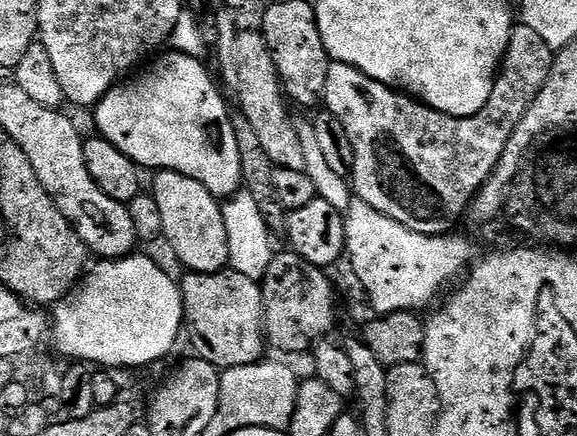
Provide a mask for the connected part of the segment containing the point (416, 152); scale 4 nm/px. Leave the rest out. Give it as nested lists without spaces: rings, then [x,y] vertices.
[[[523,25],[515,26],[494,81],[492,97],[488,97],[488,105],[484,105],[480,113],[470,115],[467,119],[456,119],[453,115],[440,113],[393,87],[384,86],[352,65],[331,62],[324,107],[329,114],[336,116],[340,125],[344,125],[344,130],[348,132],[348,141],[352,141],[353,194],[372,205],[372,209],[376,209],[384,217],[392,217],[392,221],[416,233],[451,234],[455,230],[454,226],[469,212],[475,193],[496,169],[500,153],[504,153],[504,145],[508,145],[516,125],[520,125],[520,117],[528,113],[528,105],[532,105],[532,101],[536,101],[536,93],[544,89],[544,81],[548,81],[554,57],[555,52],[535,30]]]

